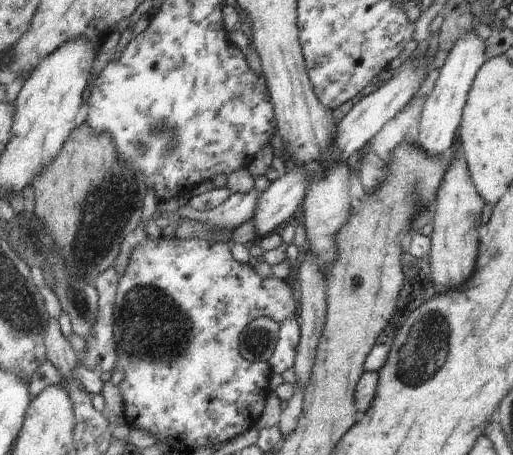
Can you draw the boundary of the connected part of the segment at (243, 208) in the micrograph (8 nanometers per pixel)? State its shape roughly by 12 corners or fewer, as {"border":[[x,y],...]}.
{"border":[[236,193],[210,211],[187,203],[176,217],[232,231],[253,220],[260,196]]}

